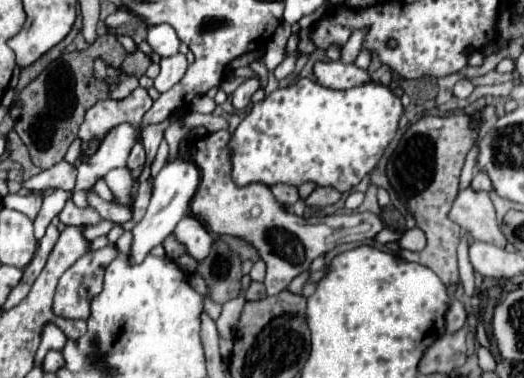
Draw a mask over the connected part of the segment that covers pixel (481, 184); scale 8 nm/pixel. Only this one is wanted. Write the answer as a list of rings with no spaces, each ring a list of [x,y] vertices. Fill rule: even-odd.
[[[479,169],[479,171],[475,173],[473,181],[471,181],[471,187],[473,187],[475,191],[491,191],[491,179],[489,179],[489,175],[487,175],[483,169]]]

